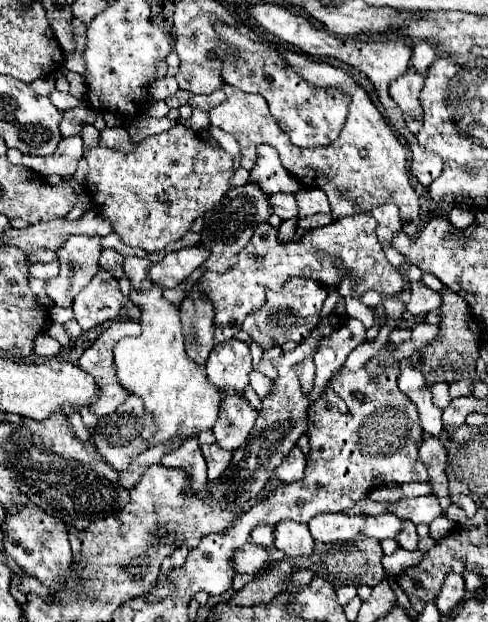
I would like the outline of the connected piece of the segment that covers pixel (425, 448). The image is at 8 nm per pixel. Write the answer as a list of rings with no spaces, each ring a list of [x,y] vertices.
[[[424,435],[424,441],[420,445],[420,461],[428,467],[430,485],[434,489],[434,495],[446,497],[448,495],[448,477],[446,477],[448,457],[446,457],[444,443],[438,437]]]

